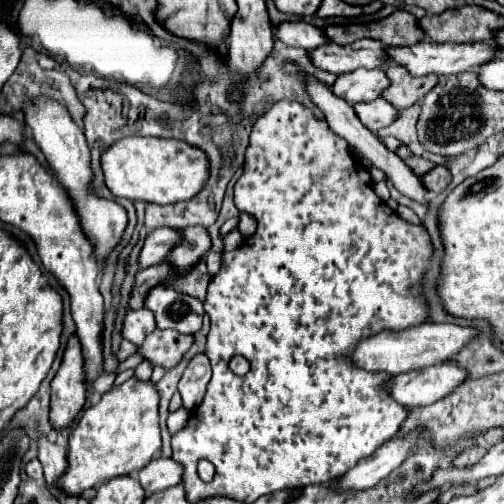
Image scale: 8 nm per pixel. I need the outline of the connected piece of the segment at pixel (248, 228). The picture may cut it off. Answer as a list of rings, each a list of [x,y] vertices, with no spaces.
[[[241,213],[239,219],[241,219],[241,221],[239,221],[239,231],[241,231],[243,237],[249,237],[249,235],[253,235],[253,233],[257,231],[257,221],[255,221],[253,215]]]

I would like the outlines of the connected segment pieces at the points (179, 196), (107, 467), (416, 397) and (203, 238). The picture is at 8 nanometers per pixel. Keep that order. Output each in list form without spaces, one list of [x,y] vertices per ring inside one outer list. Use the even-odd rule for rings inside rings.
[[[125,137],[111,145],[101,157],[105,183],[115,197],[131,201],[147,201],[157,205],[173,205],[189,201],[201,193],[209,181],[209,157],[201,149],[177,141],[159,137]]]
[[[131,377],[123,385],[111,387],[97,405],[89,407],[77,429],[69,435],[69,467],[59,487],[65,495],[79,497],[85,489],[119,475],[131,475],[143,469],[153,457],[161,455],[159,429],[159,391],[153,381]]]
[[[455,363],[435,365],[435,369],[421,369],[415,373],[401,373],[391,377],[389,389],[403,407],[433,405],[439,399],[455,393],[467,379],[467,369]]]
[[[185,227],[183,229],[183,241],[171,251],[169,261],[179,271],[187,271],[195,261],[205,255],[205,251],[211,247],[211,239],[207,229],[203,227]]]

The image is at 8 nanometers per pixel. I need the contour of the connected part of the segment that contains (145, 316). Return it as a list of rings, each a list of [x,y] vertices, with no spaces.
[[[137,309],[129,311],[125,315],[125,325],[123,325],[123,339],[129,339],[135,345],[143,345],[145,337],[157,329],[157,321],[153,311],[149,309]]]

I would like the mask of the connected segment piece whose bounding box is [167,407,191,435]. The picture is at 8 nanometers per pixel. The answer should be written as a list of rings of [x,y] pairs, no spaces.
[[[179,407],[177,411],[173,411],[173,413],[169,415],[169,419],[167,419],[167,427],[169,427],[171,435],[173,435],[173,433],[177,433],[177,431],[187,423],[189,415],[191,415],[191,413],[189,413],[185,407]]]

